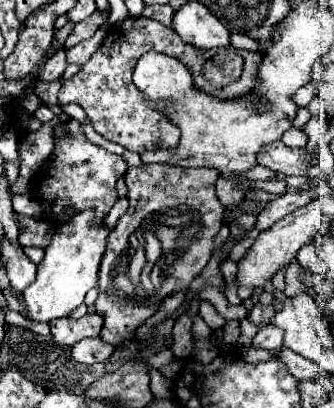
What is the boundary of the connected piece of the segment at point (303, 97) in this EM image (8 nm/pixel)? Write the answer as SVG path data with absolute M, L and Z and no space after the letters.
M308 82L308 86L302 86L302 88L292 96L292 102L294 102L298 108L302 108L302 106L308 106L314 96L316 96L316 84L314 84L314 82Z

